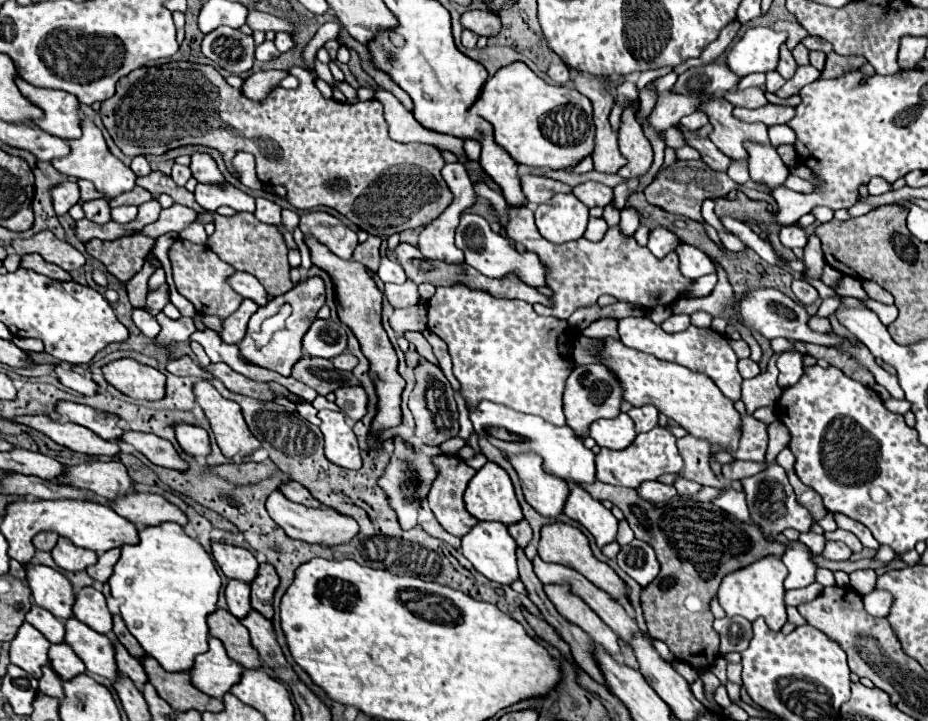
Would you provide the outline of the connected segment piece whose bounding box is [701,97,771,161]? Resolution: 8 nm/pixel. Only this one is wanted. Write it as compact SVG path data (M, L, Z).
M723 97L709 99L701 105L701 111L709 115L711 125L715 131L709 139L731 159L747 161L747 141L755 141L759 145L771 145L767 125L763 123L743 123L733 117L733 105L727 103Z

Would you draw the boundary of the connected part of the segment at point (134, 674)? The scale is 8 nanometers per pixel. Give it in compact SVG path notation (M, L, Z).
M117 639L113 641L113 645L115 645L115 661L117 661L119 669L121 669L125 675L129 675L137 687L141 687L141 685L147 681L147 675L145 675L141 663L139 663L133 655L129 655L129 651L127 651Z

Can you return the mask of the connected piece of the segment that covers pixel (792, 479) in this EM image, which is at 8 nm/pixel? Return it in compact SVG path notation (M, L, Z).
M789 473L789 483L791 483L793 489L795 489L797 501L799 501L799 503L801 503L801 505L811 513L811 517L813 517L815 523L827 515L827 509L821 505L823 499L821 499L821 497L819 497L811 487L803 485L803 483L799 481L797 475L791 475L791 473Z

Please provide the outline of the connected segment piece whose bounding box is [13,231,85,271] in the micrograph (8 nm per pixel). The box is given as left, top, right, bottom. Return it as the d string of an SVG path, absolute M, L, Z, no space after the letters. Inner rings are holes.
M41 231L31 239L15 239L13 249L19 255L39 253L45 261L55 263L65 271L75 271L85 265L85 257L67 241L57 239L51 231Z

